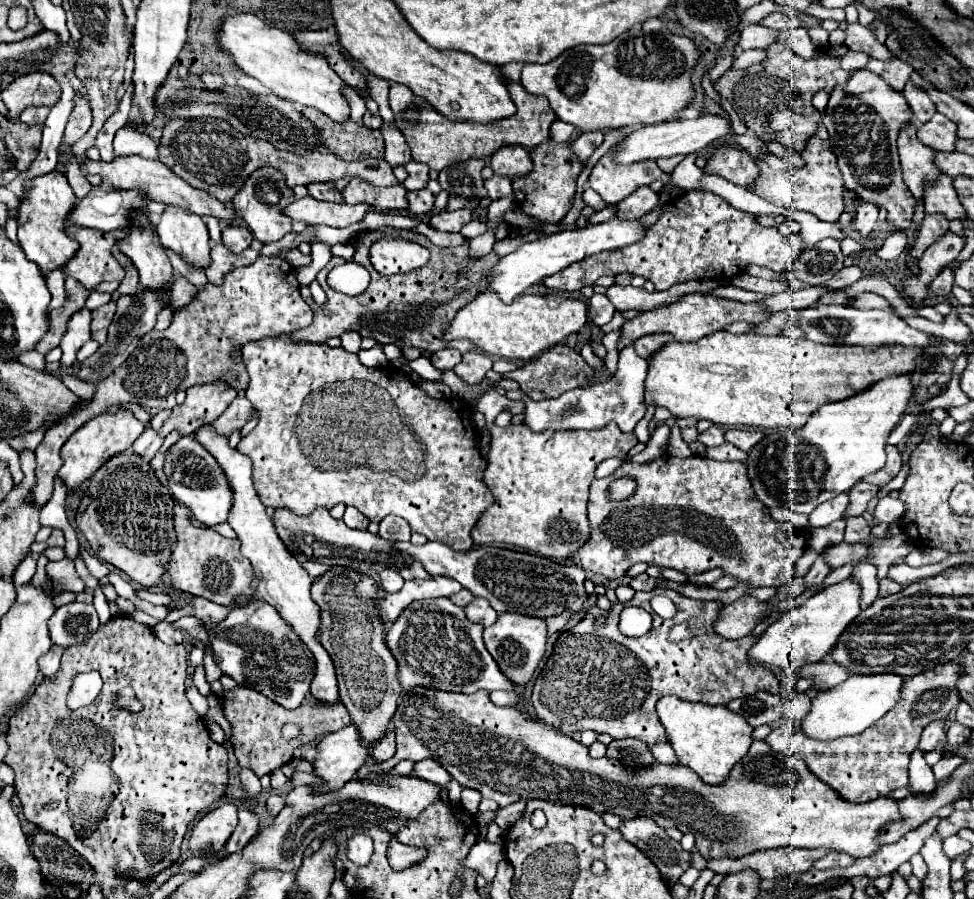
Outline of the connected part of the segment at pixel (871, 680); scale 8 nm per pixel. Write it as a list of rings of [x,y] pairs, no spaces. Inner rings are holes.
[[[898,674],[850,676],[846,682],[838,684],[836,688],[816,694],[816,698],[812,700],[812,710],[802,722],[802,730],[810,738],[820,738],[820,740],[834,740],[840,736],[860,734],[900,702],[902,684],[904,678]]]

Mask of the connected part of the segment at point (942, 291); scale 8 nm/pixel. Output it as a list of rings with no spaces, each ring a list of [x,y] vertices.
[[[946,266],[946,268],[940,270],[940,274],[932,280],[930,290],[932,290],[936,296],[950,296],[952,286],[954,286],[954,274],[952,274],[952,270]]]

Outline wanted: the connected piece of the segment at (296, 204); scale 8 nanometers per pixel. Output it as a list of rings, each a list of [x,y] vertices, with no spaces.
[[[310,194],[294,200],[290,206],[284,208],[284,212],[292,220],[304,220],[306,224],[326,224],[334,228],[344,228],[350,224],[358,224],[364,220],[372,206],[368,204],[346,204],[346,202],[322,202],[312,198]]]

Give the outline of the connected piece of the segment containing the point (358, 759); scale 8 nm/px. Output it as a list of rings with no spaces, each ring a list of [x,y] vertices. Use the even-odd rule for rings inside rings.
[[[354,724],[324,736],[318,742],[318,756],[314,760],[316,774],[324,778],[320,790],[338,790],[356,778],[354,774],[370,758],[372,746],[376,746],[376,742],[364,742]]]

